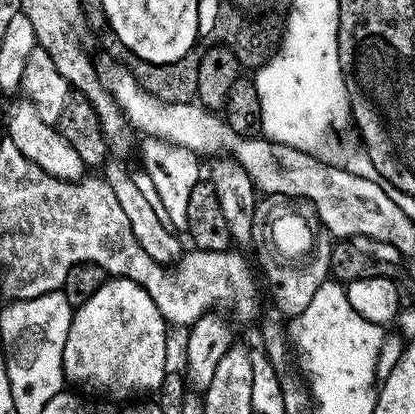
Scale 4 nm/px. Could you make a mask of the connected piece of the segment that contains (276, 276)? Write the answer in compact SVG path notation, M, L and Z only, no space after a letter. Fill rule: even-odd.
M263 195L258 201L254 211L254 239L252 249L258 255L258 264L262 267L262 272L266 275L266 280L270 283L270 292L274 295L274 300L278 303L278 308L282 312L287 312L287 317L293 318L299 312L303 312L312 302L312 297L316 295L316 290L320 290L322 283L331 275L330 251L332 247L332 237L322 224L321 218L316 214L316 210L307 200L298 200L294 196L267 196Z

